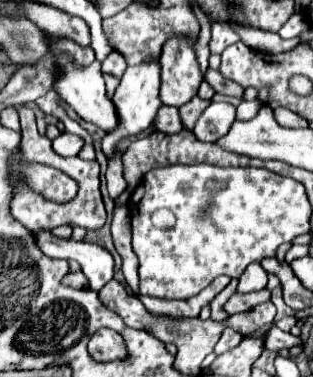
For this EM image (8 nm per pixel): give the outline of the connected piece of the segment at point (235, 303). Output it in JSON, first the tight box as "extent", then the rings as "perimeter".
{"extent":[222,289,270,315],"perimeter":[[[262,289],[262,291],[254,291],[254,293],[234,293],[226,305],[222,307],[228,315],[236,315],[236,313],[244,313],[244,311],[250,311],[252,307],[256,307],[258,303],[264,303],[270,299],[270,291],[268,289]]]}

